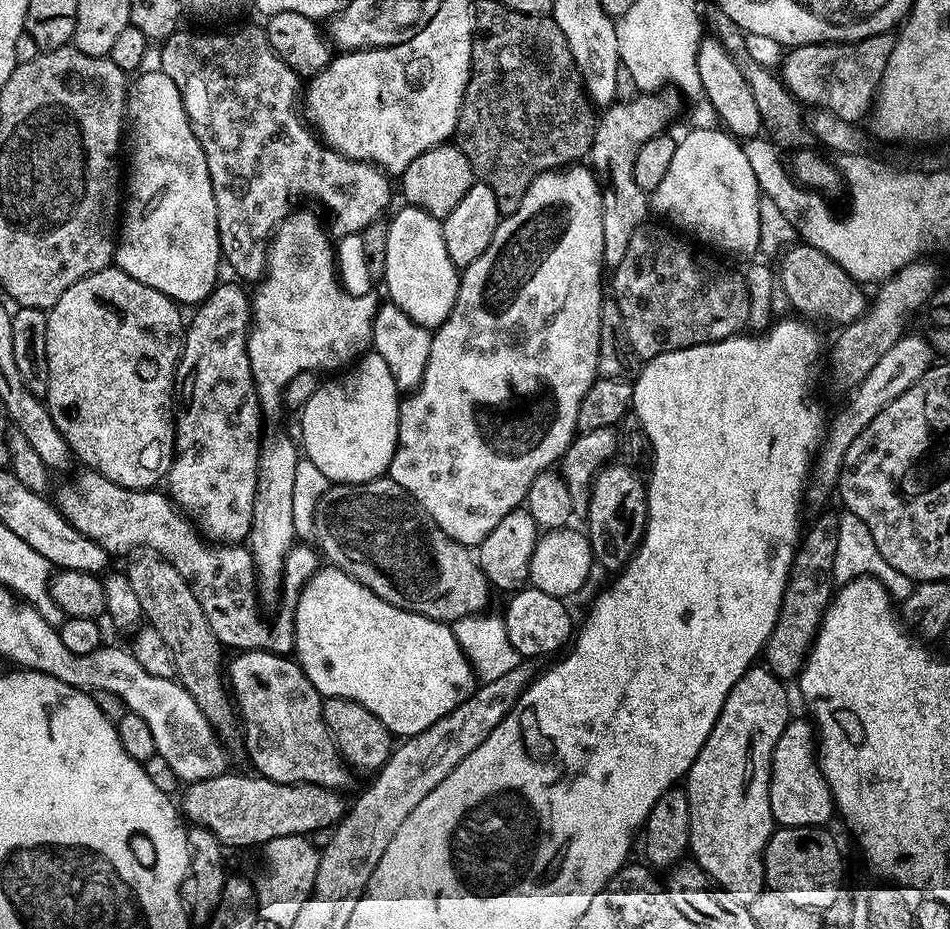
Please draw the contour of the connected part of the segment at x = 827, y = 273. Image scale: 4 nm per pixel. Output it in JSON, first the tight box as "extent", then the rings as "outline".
{"extent":[778,242,866,326],"outline":[[[803,242],[793,243],[785,248],[779,257],[778,288],[784,296],[797,308],[801,317],[809,321],[829,320],[835,326],[853,324],[866,311],[866,296],[861,285],[852,277],[851,272],[842,270],[838,262],[834,262],[822,250]]]}

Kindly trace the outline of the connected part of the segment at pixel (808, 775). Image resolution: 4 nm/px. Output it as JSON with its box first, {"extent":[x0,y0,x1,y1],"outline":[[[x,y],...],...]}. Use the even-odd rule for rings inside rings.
{"extent":[768,719,834,828],"outline":[[[789,719],[772,751],[772,781],[768,784],[772,818],[785,828],[824,826],[834,816],[832,792],[820,773],[818,740],[813,725],[804,720]]]}

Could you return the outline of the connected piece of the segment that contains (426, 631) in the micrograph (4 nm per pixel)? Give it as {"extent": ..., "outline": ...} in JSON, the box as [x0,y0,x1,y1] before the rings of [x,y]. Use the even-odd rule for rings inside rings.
{"extent":[294,566,478,738],"outline":[[[335,566],[321,567],[308,580],[294,606],[294,627],[295,659],[320,695],[341,696],[366,706],[396,738],[422,734],[422,730],[462,706],[478,687],[472,664],[447,623],[408,612],[378,598],[365,584]]]}

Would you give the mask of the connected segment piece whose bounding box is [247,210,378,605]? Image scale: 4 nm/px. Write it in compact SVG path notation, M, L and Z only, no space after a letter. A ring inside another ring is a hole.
M299 211L289 214L272 233L268 246L267 269L255 285L256 293L253 291L250 296L253 321L248 330L248 357L256 383L263 424L252 533L248 535L247 543L256 563L258 596L265 605L278 600L278 593L284 583L284 560L298 540L294 530L294 470L302 456L298 451L297 441L292 441L280 429L280 419L286 415L284 391L290 378L296 377L297 374L332 374L335 373L332 372L335 368L347 369L365 355L372 348L372 323L378 307L375 295L354 297L344 291L337 271L337 249L333 241L328 241L329 233L320 229L320 220L314 213Z

